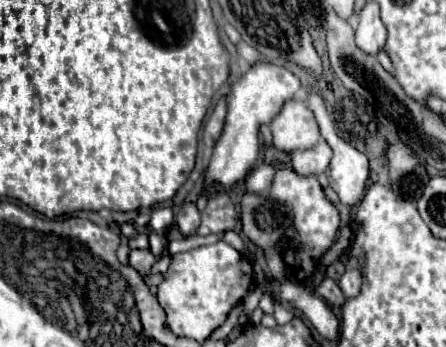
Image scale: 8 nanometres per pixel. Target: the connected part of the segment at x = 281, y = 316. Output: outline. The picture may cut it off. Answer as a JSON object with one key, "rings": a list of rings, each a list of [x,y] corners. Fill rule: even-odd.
{"rings":[[[274,298],[274,318],[276,318],[278,324],[286,324],[286,322],[290,322],[294,318],[294,314]]]}

